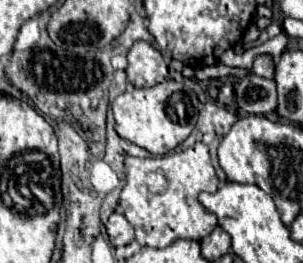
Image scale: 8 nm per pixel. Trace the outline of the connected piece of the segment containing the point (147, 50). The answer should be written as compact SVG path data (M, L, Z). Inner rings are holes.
M135 41L127 53L127 61L127 77L135 87L153 87L169 75L161 53L147 41Z

